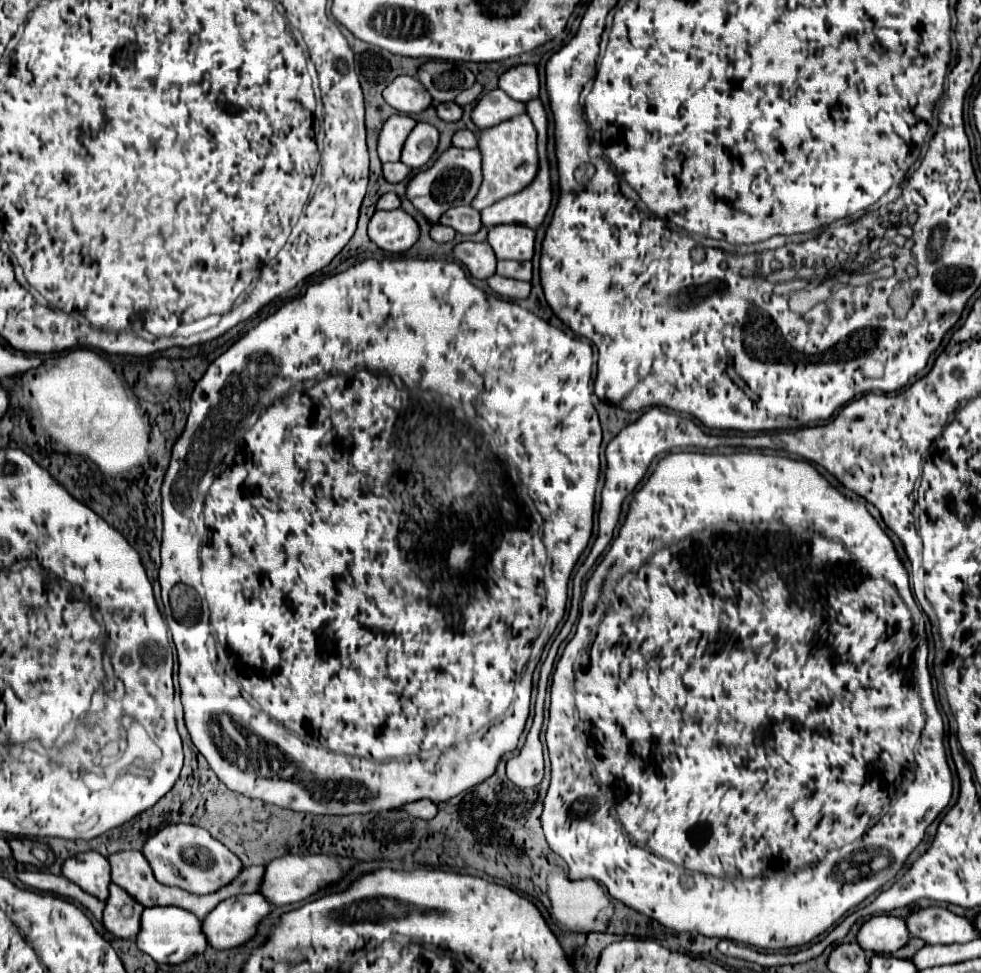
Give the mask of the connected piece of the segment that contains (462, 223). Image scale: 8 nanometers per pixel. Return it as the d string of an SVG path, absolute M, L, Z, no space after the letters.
M454 207L442 215L440 223L456 229L462 235L476 235L482 227L480 211L476 211L474 207Z

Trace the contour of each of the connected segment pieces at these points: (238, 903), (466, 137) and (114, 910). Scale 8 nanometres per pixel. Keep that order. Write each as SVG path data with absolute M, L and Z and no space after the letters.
M258 893L232 897L232 899L222 901L218 905L218 909L214 909L214 913L210 913L210 917L206 917L206 921L202 921L202 929L208 937L208 943L214 949L234 949L234 947L240 947L240 945L248 943L250 939L254 939L254 935L258 933L258 925L274 909L276 909L276 905L270 903L264 895L258 895Z
M464 129L464 131L456 131L452 143L454 143L456 147L462 147L462 149L474 149L474 147L478 145L478 139L476 139L476 135L474 135L472 131Z
M110 885L110 897L106 899L104 927L122 939L134 939L140 931L140 917L144 905L140 905L134 897L130 897L118 885Z

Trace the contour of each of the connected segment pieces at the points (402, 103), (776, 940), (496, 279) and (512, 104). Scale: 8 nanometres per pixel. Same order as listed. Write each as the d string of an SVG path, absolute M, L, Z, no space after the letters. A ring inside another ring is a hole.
M408 75L396 77L384 89L384 99L392 109L406 113L406 115L422 113L434 103L434 99L426 91L426 87L416 77L408 77Z
M749 450L718 455L718 453L670 453L666 455L650 475L650 479L642 485L642 489L634 495L626 521L612 541L608 553L592 573L586 585L582 613L577 621L574 637L567 643L559 659L551 685L551 703L549 721L546 727L546 747L552 763L552 781L544 801L542 813L542 829L546 841L554 853L558 853L570 867L570 877L592 877L602 883L610 897L622 901L626 907L656 919L668 929L678 933L700 933L704 937L718 937L728 941L738 941L756 949L790 949L826 933L832 925L836 925L848 911L856 909L864 899L882 889L888 881L892 881L898 871L904 867L910 853L924 839L928 825L948 807L952 799L952 773L946 763L944 751L944 724L932 691L932 677L928 671L928 637L926 637L925 613L917 605L910 589L908 571L900 557L896 555L892 539L878 525L868 507L860 501L838 491L830 485L820 471L808 461L796 461L790 457L766 454L762 450ZM600 567L608 567L606 577L600 575Z
M494 275L488 279L488 285L490 289L504 297L504 299L526 299L530 295L530 283L524 283L524 281L516 281L516 279L506 279L506 277L500 277L500 275Z
M496 89L496 91L486 93L478 101L478 105L472 113L472 121L480 129L488 129L488 127L494 127L512 117L524 115L524 113L526 113L526 103L508 97L506 93L502 93L502 89Z

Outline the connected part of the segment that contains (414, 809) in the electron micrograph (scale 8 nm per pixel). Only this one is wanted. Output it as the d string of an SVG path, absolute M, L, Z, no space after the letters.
M428 799L408 803L408 805L404 805L402 809L408 811L410 815L414 815L414 817L420 817L420 819L426 819L426 821L428 821L428 819L434 819L436 813L438 813L438 807L436 807L432 801L428 801Z

